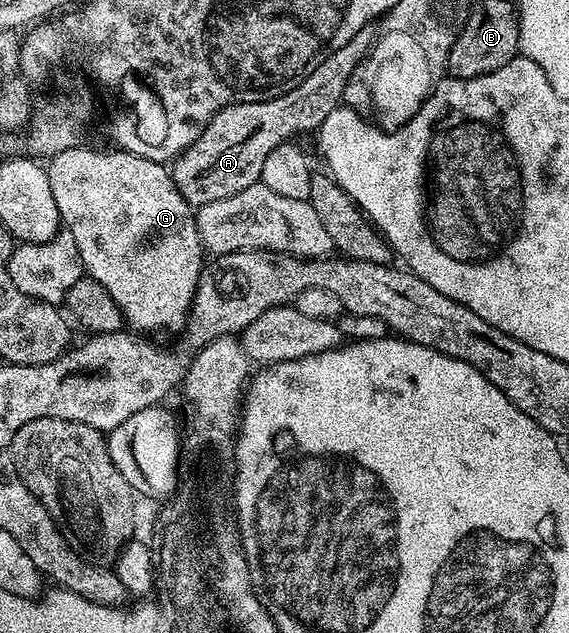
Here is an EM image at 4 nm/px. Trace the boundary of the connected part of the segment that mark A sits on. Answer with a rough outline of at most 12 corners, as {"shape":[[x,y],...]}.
{"shape":[[366,24],[292,90],[221,108],[172,162],[197,208],[261,181],[270,152],[342,103]]}

